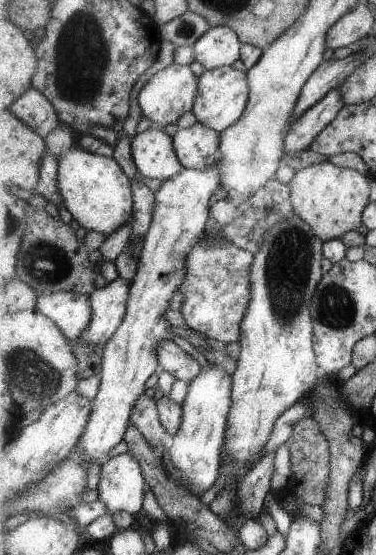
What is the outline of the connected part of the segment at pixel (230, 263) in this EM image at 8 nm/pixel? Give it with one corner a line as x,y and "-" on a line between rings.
225,235
216,242
205,236
195,245
187,256
186,280
179,289
184,295
184,304
179,311
189,327
225,344
240,341
242,321
251,301
250,273
254,259
253,252
236,246

